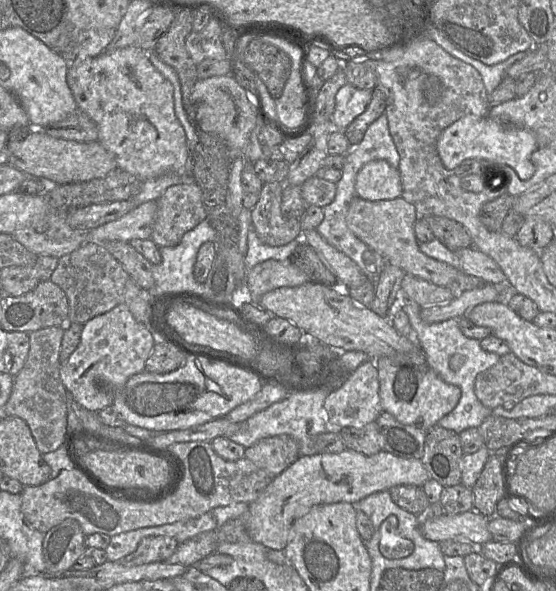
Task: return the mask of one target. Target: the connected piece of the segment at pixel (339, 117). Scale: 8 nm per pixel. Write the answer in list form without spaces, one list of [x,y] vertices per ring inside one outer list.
[[[350,83],[341,87],[335,96],[335,108],[331,118],[334,129],[345,130],[362,114],[371,101],[372,90],[360,89]]]

